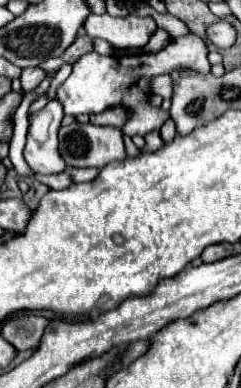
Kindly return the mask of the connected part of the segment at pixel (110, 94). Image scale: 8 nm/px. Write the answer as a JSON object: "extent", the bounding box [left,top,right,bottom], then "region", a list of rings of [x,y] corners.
{"extent":[56,33,210,137],"region":[[[188,33],[184,37],[176,37],[170,41],[170,45],[158,53],[144,53],[136,57],[124,57],[116,59],[110,55],[100,53],[86,53],[82,61],[78,61],[72,67],[70,77],[58,87],[56,99],[62,103],[64,115],[80,115],[80,113],[102,113],[110,107],[126,107],[130,111],[130,119],[122,127],[122,131],[130,137],[134,135],[146,135],[148,131],[160,129],[162,123],[168,119],[168,113],[160,107],[152,107],[148,103],[150,93],[150,79],[154,75],[166,75],[172,69],[194,69],[198,73],[210,73],[210,61],[208,61],[208,47],[206,43],[194,35]]]}

